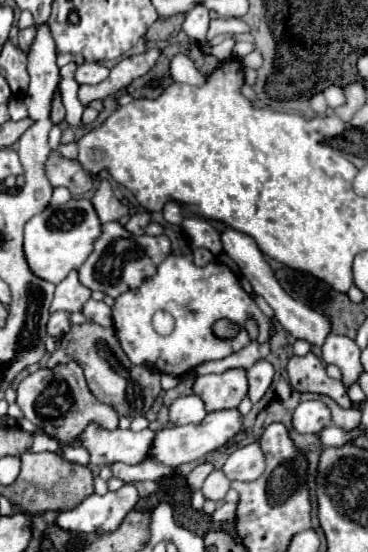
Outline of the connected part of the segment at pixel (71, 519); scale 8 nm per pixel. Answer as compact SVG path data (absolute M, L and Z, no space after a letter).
M127 483L119 491L109 491L107 495L93 493L77 507L61 511L55 525L69 533L111 533L137 501L139 493L135 485Z

